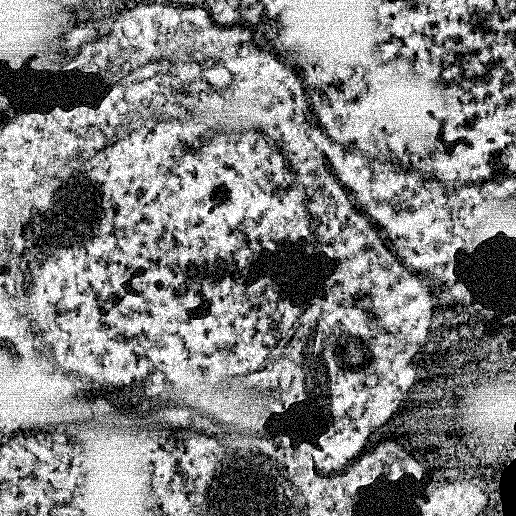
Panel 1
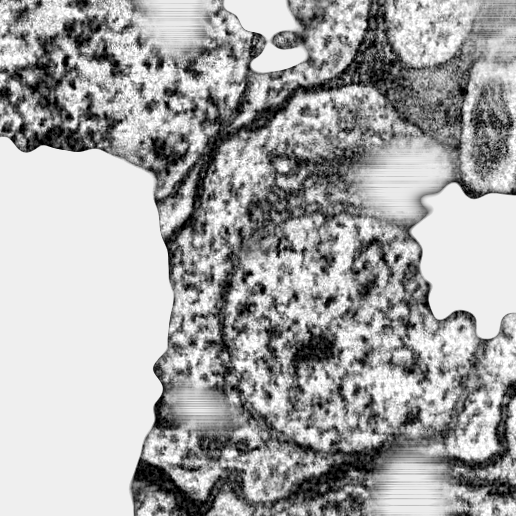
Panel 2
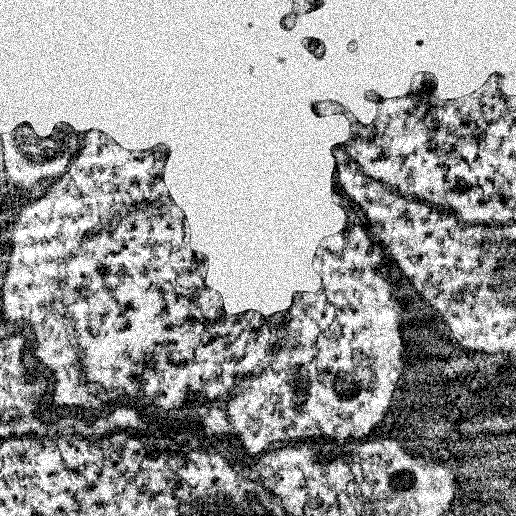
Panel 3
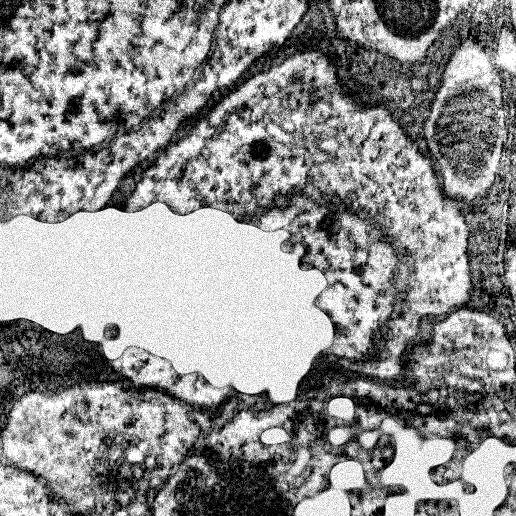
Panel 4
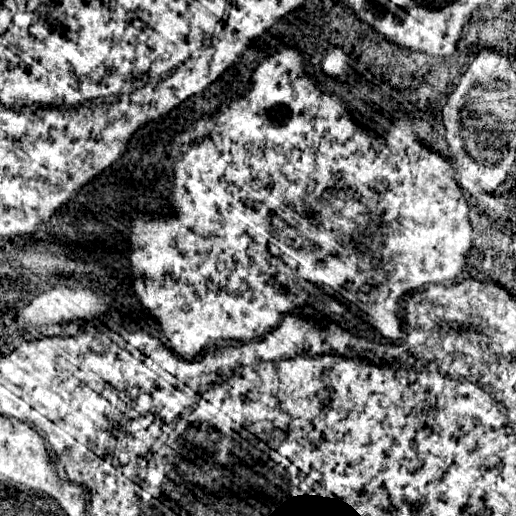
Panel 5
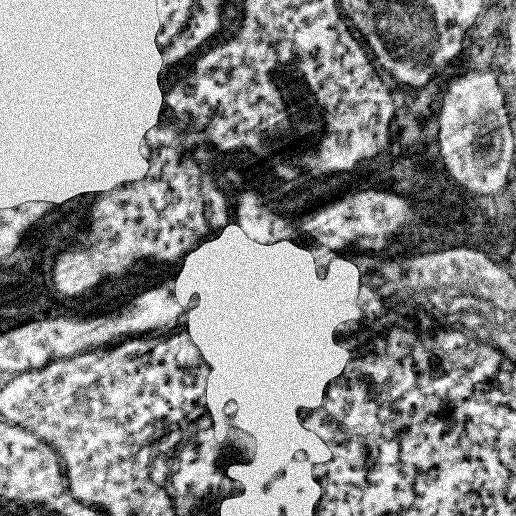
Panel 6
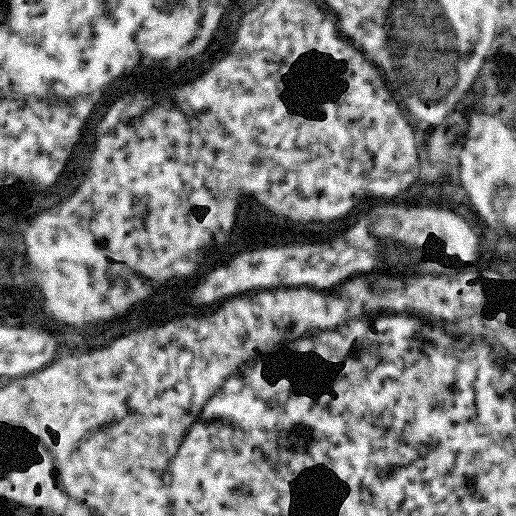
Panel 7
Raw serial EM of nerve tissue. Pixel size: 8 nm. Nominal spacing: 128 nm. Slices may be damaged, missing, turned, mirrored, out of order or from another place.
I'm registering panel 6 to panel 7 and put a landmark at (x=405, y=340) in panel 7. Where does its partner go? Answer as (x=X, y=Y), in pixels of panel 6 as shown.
(x=407, y=344)

